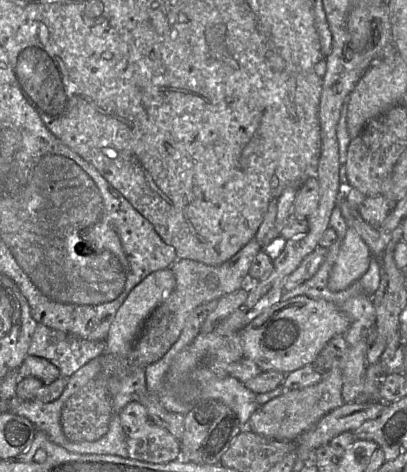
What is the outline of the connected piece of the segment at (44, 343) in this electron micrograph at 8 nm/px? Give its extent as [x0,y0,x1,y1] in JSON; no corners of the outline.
[28,323,106,377]

